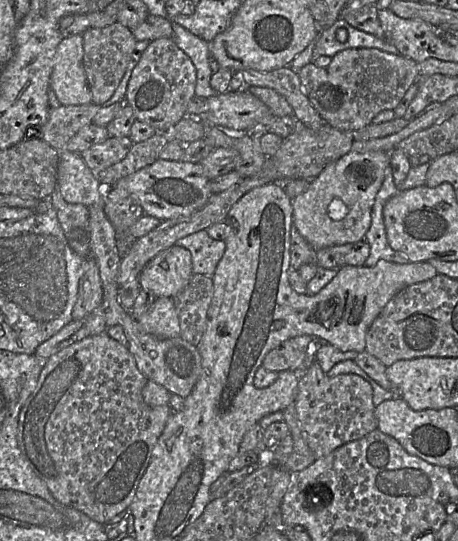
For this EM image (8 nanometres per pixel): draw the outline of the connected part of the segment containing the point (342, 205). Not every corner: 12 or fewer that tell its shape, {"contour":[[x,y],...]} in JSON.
{"contour":[[349,152],[292,200],[316,250],[364,240],[390,153]]}

